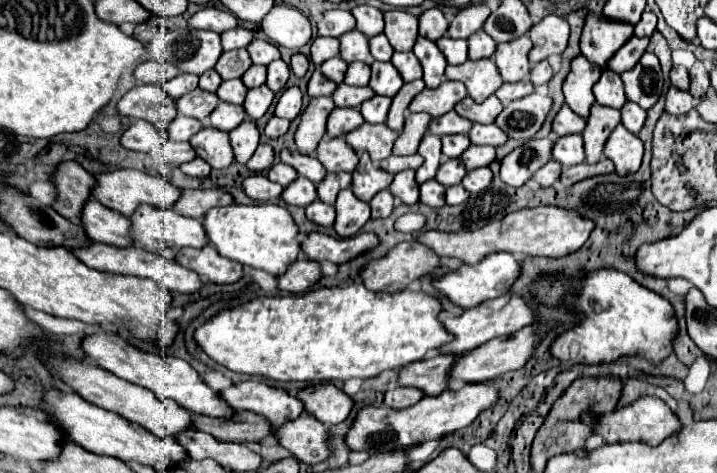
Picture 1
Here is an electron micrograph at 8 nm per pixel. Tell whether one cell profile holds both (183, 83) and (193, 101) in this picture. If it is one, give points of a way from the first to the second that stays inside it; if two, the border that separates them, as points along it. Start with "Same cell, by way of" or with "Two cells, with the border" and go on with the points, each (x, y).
Two cells, with the border (175, 101), (178, 98), (180, 98), (180, 96), (183, 96), (184, 94), (187, 94), (188, 92), (191, 92), (192, 90), (195, 90), (198, 87)

